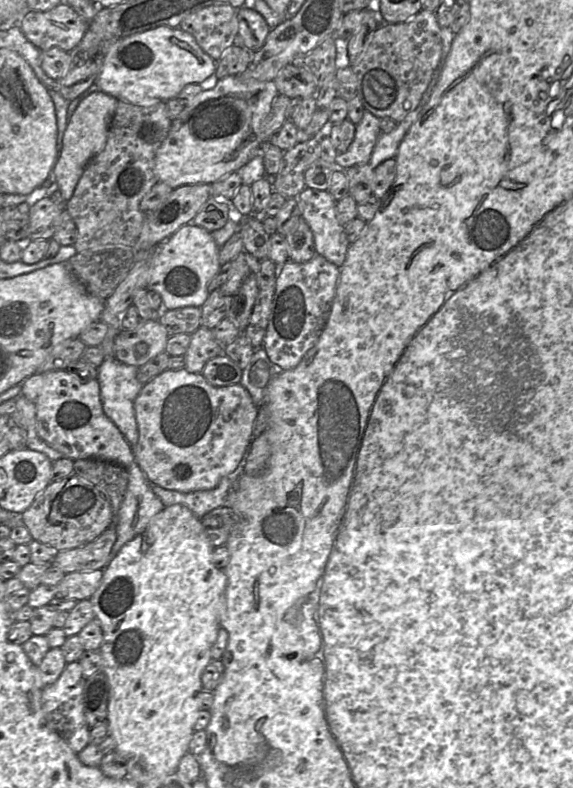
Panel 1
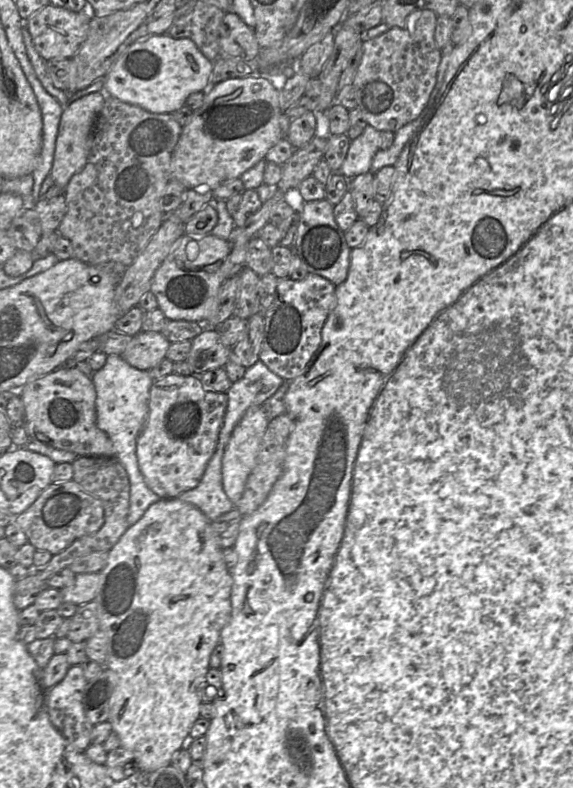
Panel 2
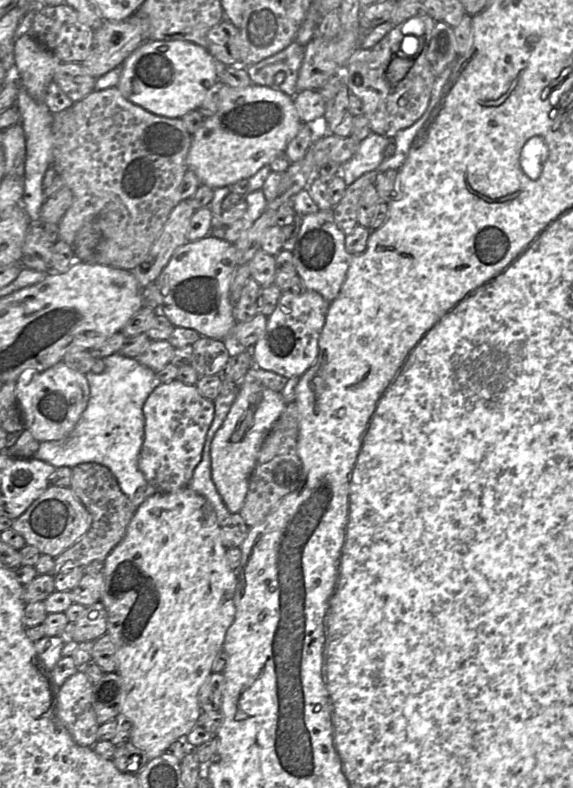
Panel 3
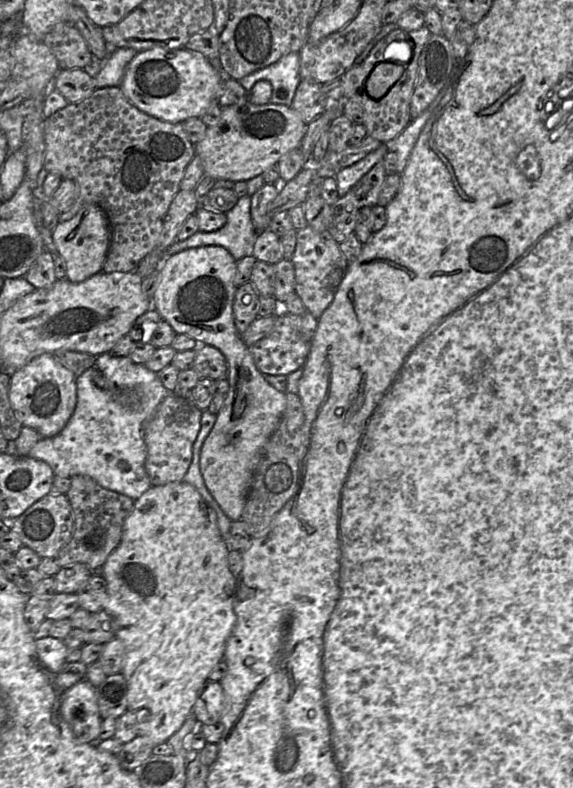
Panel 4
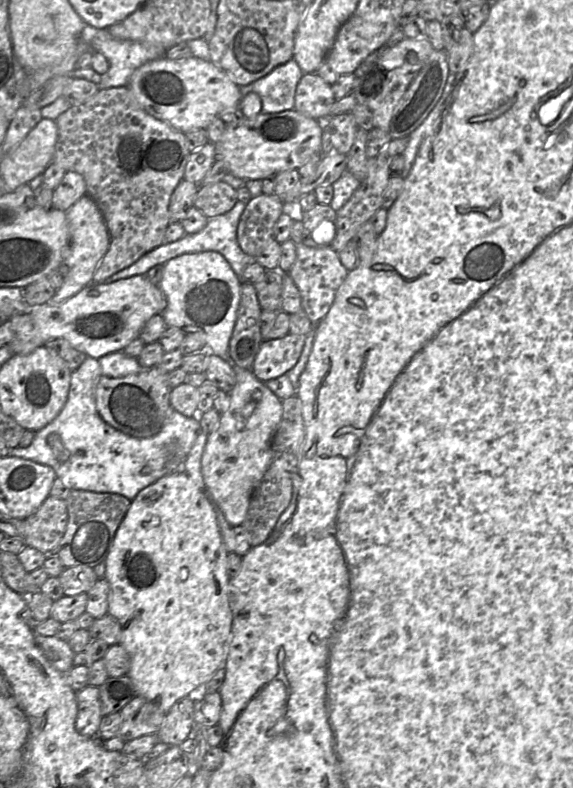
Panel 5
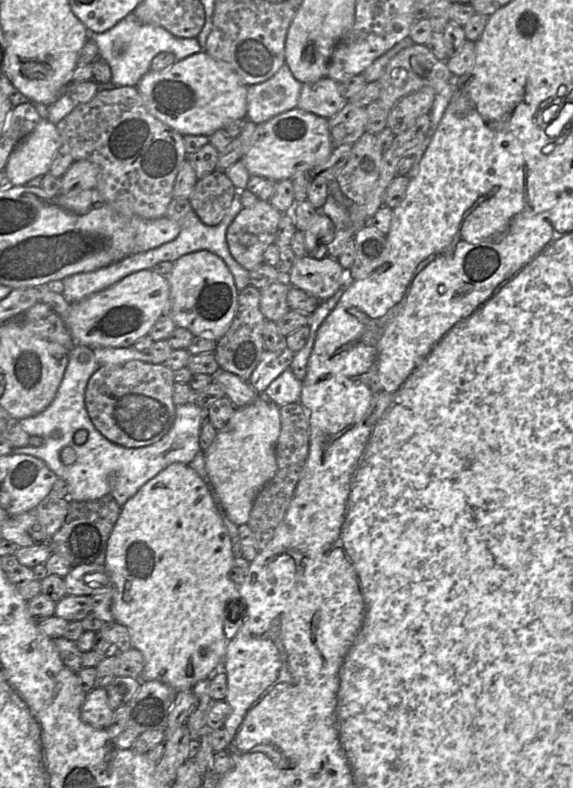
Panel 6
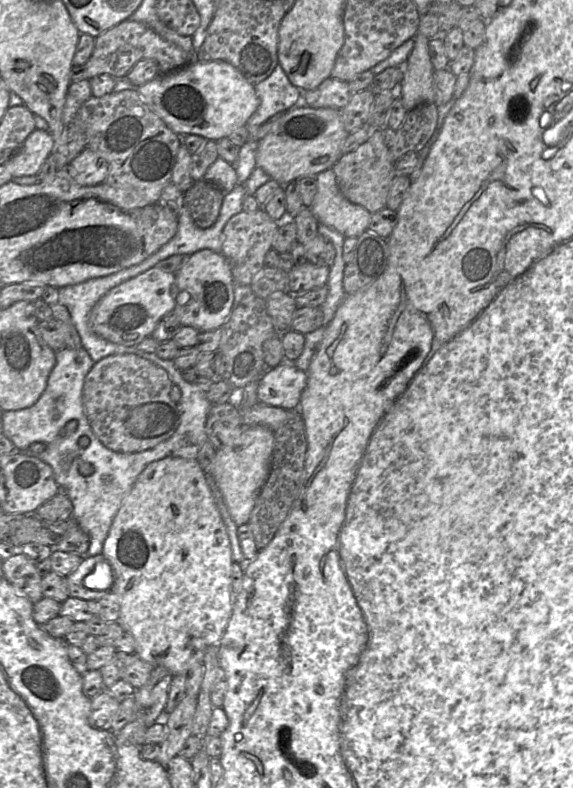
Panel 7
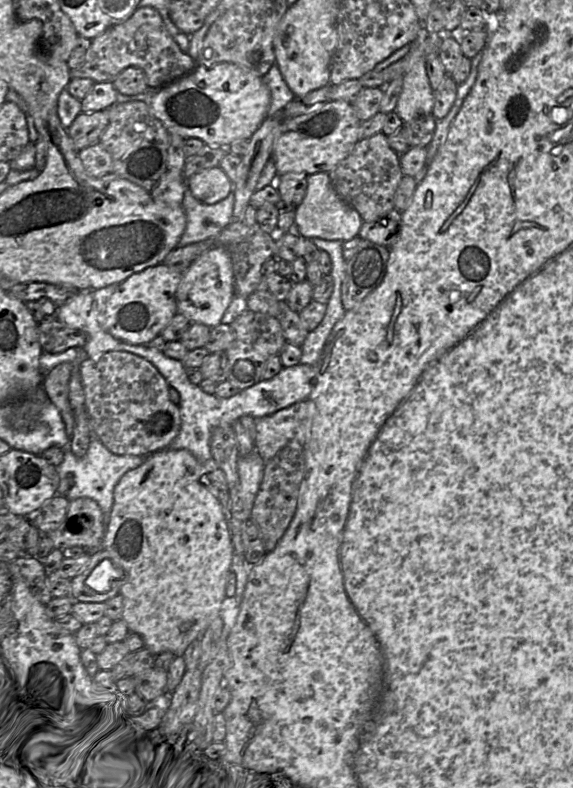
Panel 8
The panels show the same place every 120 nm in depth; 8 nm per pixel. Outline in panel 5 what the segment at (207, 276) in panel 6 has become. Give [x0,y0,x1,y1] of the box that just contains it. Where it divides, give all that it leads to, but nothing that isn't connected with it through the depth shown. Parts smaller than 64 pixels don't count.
[158,251,241,360]

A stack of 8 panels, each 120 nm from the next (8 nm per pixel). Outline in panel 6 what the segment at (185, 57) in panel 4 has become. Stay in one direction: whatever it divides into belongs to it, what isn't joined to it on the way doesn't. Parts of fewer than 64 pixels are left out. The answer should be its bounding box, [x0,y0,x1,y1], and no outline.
[136,51,247,135]

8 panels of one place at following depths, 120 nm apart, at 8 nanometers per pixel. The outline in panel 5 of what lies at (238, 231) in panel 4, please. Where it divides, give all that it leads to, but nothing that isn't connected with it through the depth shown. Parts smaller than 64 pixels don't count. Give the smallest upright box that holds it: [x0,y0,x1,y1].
[107,200,255,281]

